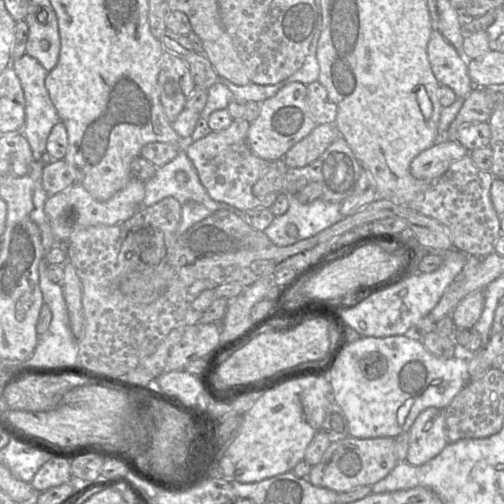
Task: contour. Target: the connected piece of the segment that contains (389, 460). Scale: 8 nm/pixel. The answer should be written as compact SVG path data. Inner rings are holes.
M355 438L331 442L321 461L312 466L307 480L317 487L343 493L361 486L372 486L385 478L398 464L395 454L395 438Z

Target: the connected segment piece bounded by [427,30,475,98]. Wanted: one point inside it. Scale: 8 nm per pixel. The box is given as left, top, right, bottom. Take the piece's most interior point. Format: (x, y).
(449, 69)

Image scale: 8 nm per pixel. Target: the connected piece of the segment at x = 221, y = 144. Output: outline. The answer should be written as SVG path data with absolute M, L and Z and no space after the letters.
M233 119L230 126L224 130L211 131L208 135L197 141L192 141L190 138L185 139L187 140L186 155L193 162L202 185L213 200L225 202L240 210L249 210L256 207L270 208L278 195L284 193L283 188L281 188L280 192L272 192L266 196L254 196L252 187L265 173L271 161L264 160L251 152L247 143L249 126L250 122L244 119Z

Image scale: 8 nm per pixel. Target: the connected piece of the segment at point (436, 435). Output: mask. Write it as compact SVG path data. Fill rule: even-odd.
M429 407L422 411L408 430L409 448L406 461L420 466L437 456L449 443L445 409Z

